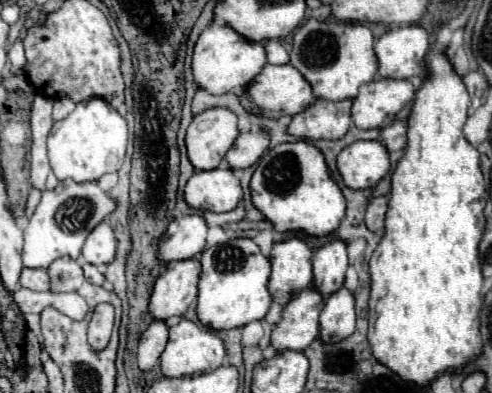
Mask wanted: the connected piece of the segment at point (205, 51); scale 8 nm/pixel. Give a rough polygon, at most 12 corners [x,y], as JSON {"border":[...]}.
{"border":[[221,21],[197,39],[191,71],[213,95],[243,91],[265,47]]}

